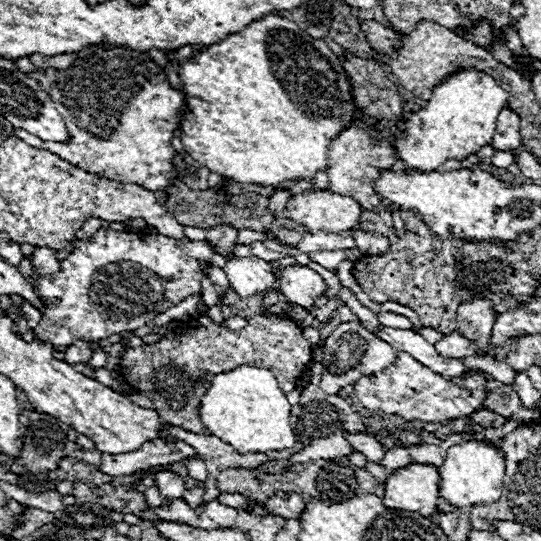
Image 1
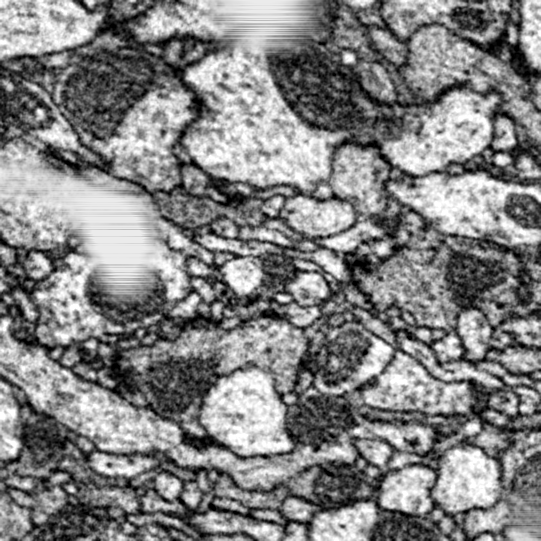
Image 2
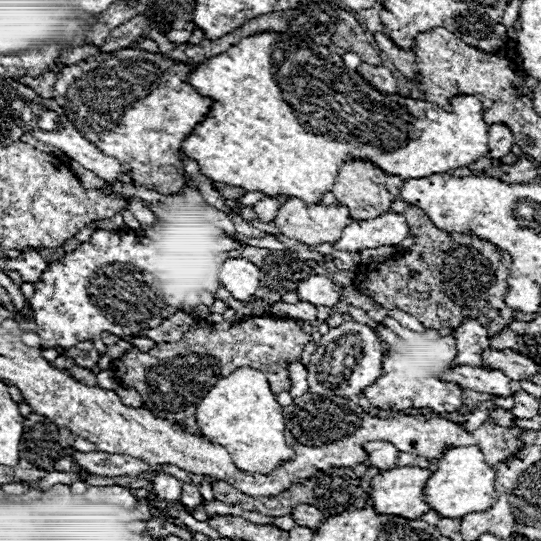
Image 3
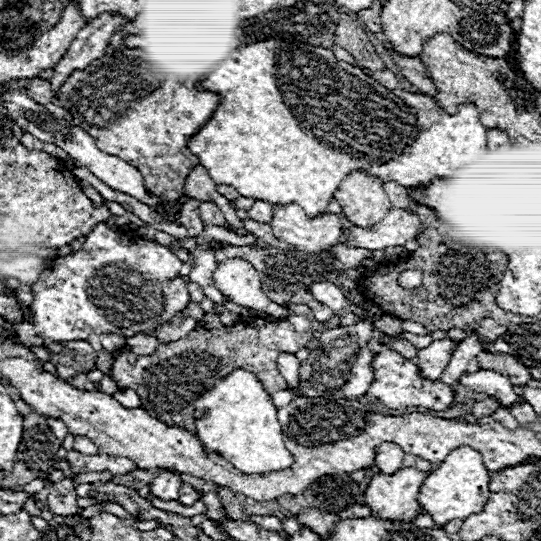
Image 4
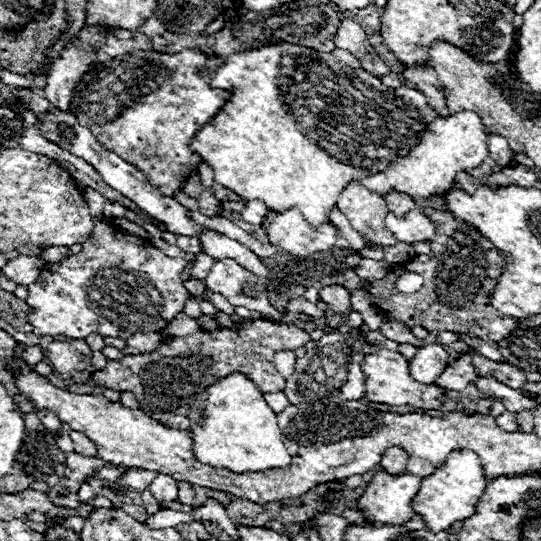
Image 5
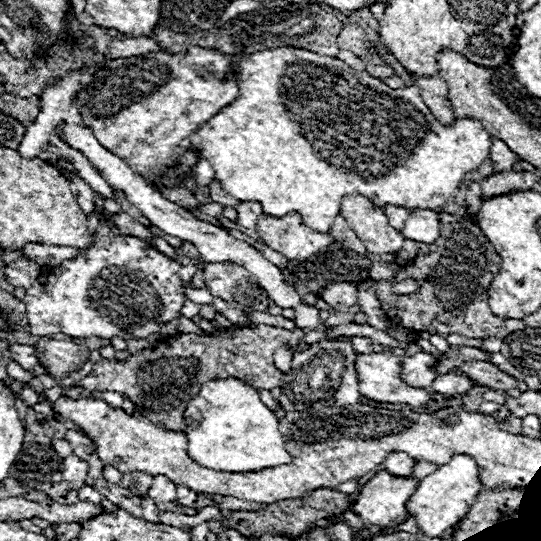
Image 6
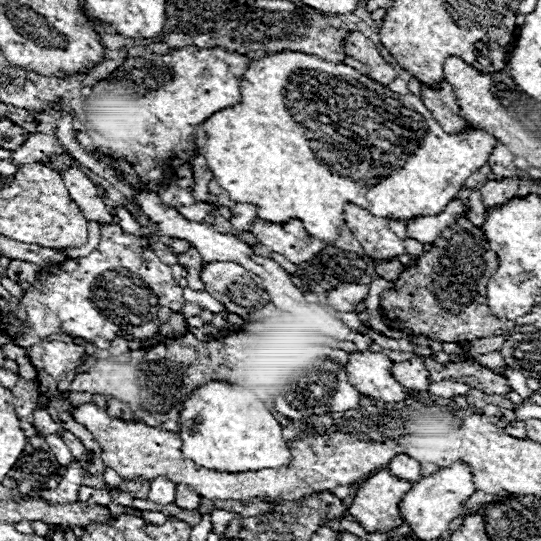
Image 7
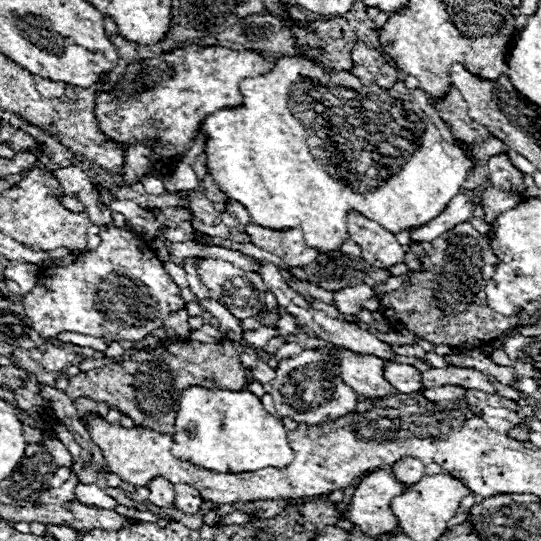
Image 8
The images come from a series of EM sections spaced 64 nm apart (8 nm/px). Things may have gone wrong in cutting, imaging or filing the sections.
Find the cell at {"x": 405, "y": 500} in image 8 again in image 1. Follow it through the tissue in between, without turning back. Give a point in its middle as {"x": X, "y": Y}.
{"x": 473, "y": 474}

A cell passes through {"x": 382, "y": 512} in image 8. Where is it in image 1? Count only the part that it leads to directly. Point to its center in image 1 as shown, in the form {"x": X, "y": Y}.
{"x": 416, "y": 488}

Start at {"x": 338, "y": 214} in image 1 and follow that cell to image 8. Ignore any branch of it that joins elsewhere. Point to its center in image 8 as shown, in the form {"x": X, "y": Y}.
{"x": 289, "y": 246}

